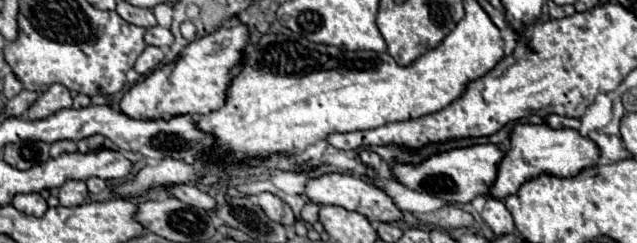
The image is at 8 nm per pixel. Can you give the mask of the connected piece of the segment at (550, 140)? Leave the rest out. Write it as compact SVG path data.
M515 124L509 134L509 146L503 148L503 152L505 154L497 166L497 178L487 192L489 198L497 200L515 194L523 182L541 172L571 178L585 168L591 168L599 158L599 146L589 136L583 136L573 128L553 130L547 124Z

